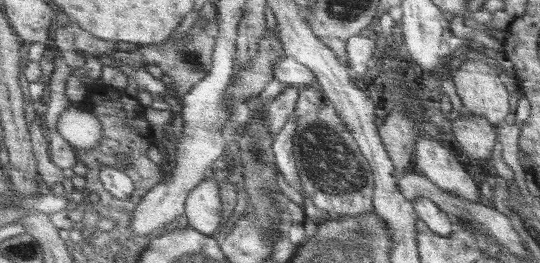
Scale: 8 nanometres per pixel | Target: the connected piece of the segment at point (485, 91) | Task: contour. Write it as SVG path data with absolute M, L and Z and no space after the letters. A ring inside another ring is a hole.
M465 59L457 70L451 72L457 95L461 98L463 107L475 116L483 116L493 125L505 123L509 111L509 93L501 83L495 69L491 69L483 60Z

